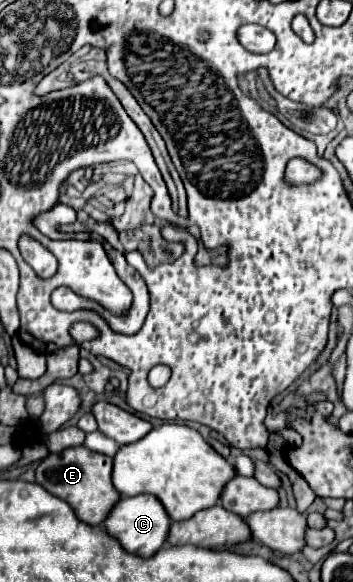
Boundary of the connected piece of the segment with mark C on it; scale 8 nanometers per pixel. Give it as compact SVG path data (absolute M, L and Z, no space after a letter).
M145 494L145 496L121 498L121 502L109 512L103 526L111 536L115 536L121 542L121 546L127 552L137 554L141 558L151 558L167 542L171 520L169 516L165 516L165 510L161 508L161 504L157 504L157 498Z

